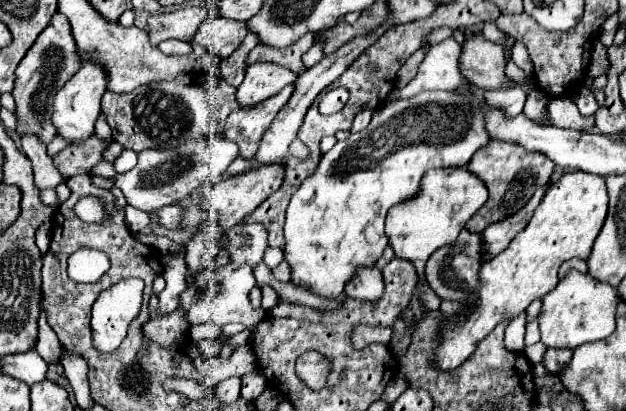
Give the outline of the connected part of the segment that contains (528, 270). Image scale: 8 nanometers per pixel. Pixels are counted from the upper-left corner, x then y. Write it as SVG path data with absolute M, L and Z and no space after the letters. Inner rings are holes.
M574 171L552 183L526 229L520 231L500 255L482 265L480 289L464 303L442 301L440 311L448 321L442 323L442 343L436 349L436 365L444 371L456 369L474 353L496 323L518 317L534 299L550 293L558 285L556 275L564 261L572 257L588 259L594 239L604 225L606 211L608 189L604 177Z

